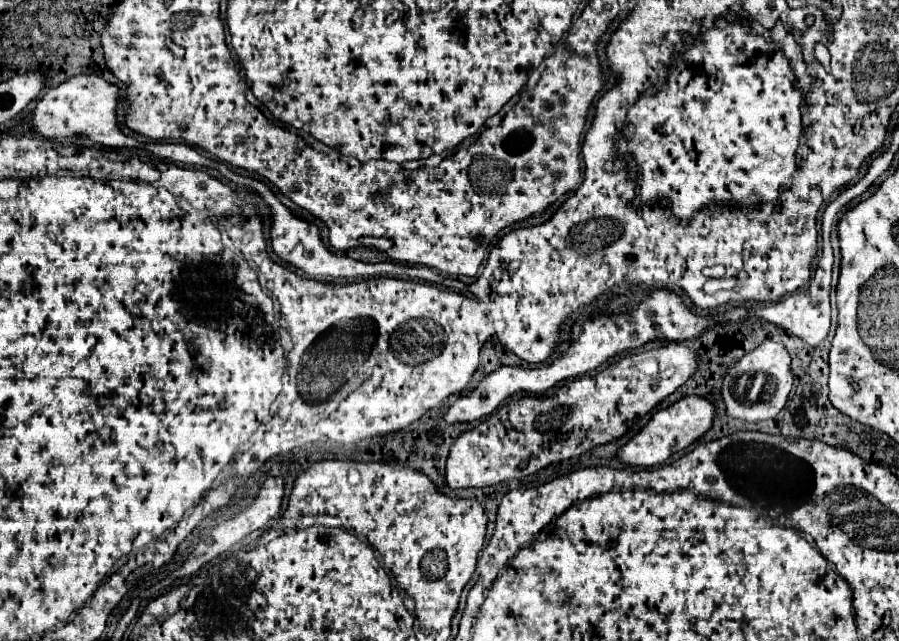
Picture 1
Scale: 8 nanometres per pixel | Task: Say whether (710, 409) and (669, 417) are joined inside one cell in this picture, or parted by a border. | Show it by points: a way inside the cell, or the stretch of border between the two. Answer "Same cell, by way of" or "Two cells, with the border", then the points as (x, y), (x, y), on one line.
Same cell, by way of (689, 416)

